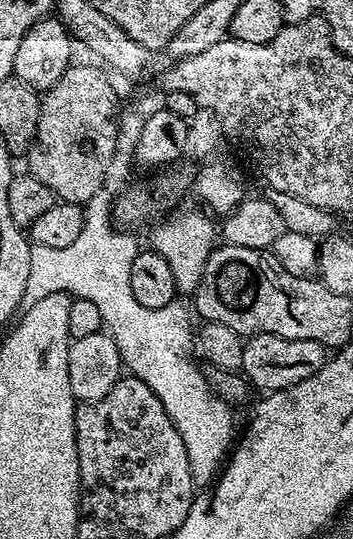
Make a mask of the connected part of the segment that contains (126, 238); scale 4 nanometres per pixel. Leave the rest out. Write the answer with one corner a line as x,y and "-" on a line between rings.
103,188
84,203
80,236
68,248
31,245
22,306
31,306
36,300
56,293
92,300
100,308
105,329
114,339
125,369
156,392
160,404
164,404
164,412
168,412
176,432
180,432
184,448
188,448
188,464
195,483
209,487
227,461
232,446
231,407
214,393
208,378
190,363
192,326
190,330
185,308
171,304
149,310
136,304
132,284
128,284
136,245
132,235
121,234
117,225
110,226
115,198
110,188

